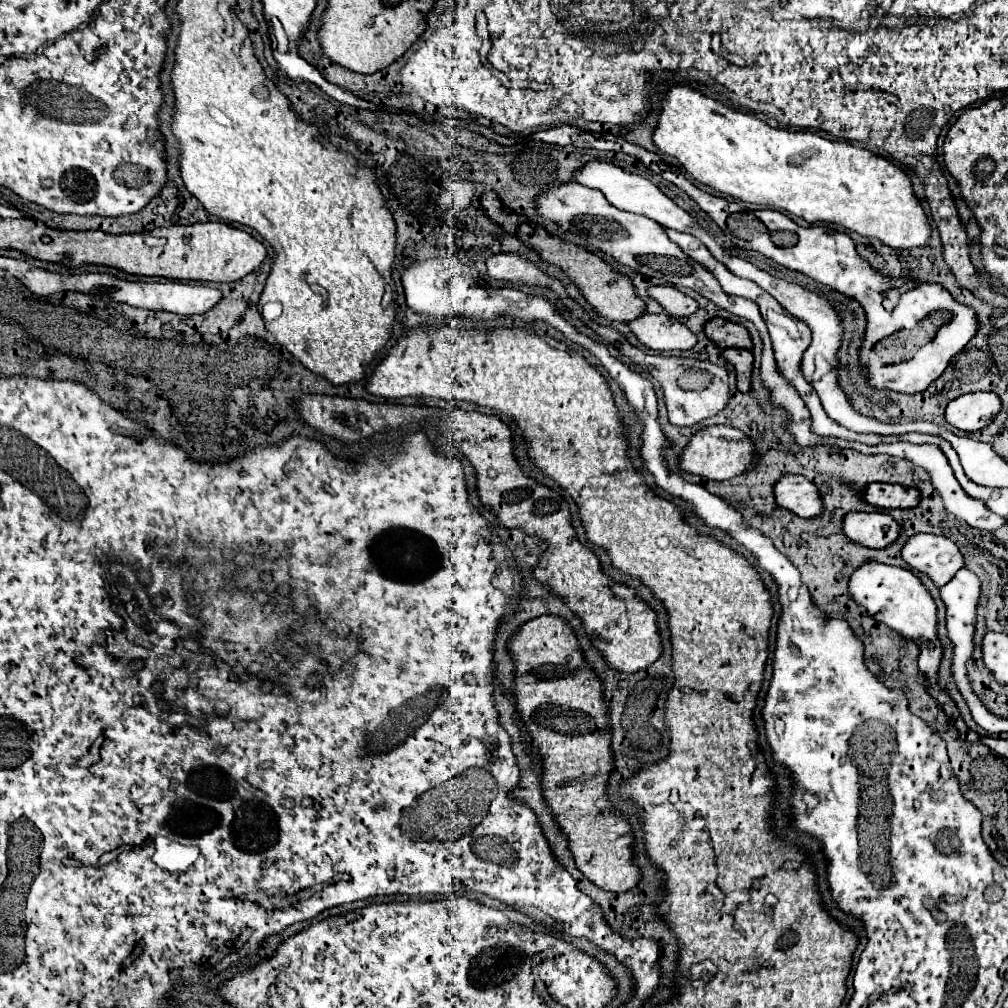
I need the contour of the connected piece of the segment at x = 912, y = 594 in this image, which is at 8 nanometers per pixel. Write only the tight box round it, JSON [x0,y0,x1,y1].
[850,561,944,697]

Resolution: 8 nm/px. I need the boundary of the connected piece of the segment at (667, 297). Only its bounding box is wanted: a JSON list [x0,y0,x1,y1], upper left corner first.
[648,285,698,317]

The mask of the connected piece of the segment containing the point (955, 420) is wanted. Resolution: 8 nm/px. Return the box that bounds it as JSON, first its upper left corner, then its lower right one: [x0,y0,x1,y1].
[946,391,1000,433]

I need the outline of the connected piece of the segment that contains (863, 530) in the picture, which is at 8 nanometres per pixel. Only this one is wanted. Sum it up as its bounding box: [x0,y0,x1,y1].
[844,513,902,549]

